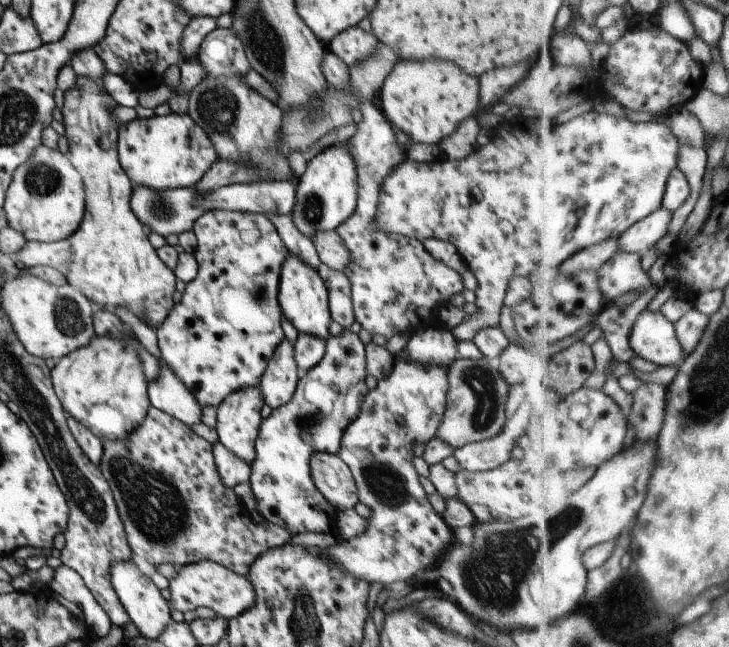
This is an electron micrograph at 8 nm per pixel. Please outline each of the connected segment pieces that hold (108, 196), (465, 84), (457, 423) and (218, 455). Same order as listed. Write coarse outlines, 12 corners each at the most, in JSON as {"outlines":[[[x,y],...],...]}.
{"outlines":[[[76,75],[62,128],[85,188],[78,230],[11,259],[49,266],[153,329],[176,277],[130,208],[120,106]],[[444,60],[398,61],[378,96],[412,142],[437,145],[480,102]],[[488,357],[458,358],[437,436],[455,449],[498,436],[509,386]],[[220,441],[213,455],[222,482],[234,488],[249,482],[251,464]]]}

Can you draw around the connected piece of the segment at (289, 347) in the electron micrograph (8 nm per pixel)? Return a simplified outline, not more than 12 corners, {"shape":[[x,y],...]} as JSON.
{"shape":[[284,338],[259,382],[272,409],[296,392],[295,346]]}

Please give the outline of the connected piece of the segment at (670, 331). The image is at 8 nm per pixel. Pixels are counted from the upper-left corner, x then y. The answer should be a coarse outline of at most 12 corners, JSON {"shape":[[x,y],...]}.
{"shape":[[662,310],[644,311],[632,348],[658,366],[688,356]]}

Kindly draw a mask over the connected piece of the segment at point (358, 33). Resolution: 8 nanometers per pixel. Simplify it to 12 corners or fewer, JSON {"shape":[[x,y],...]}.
{"shape":[[356,25],[337,34],[327,47],[350,66],[379,44]]}

